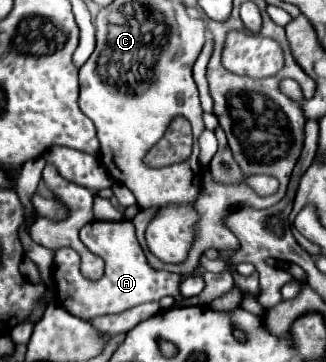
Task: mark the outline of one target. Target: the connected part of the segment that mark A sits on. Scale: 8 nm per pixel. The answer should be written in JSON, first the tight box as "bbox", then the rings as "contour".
{"bbox":[54,220,182,320],"contour":[[[130,220],[88,222],[80,230],[80,238],[92,254],[102,256],[106,268],[104,268],[104,276],[100,280],[90,282],[86,278],[82,278],[80,258],[74,250],[60,248],[56,251],[54,257],[54,280],[56,280],[56,290],[58,290],[56,296],[70,314],[88,320],[88,318],[102,316],[102,314],[116,314],[116,312],[134,308],[144,302],[158,302],[166,294],[174,296],[176,300],[182,300],[182,296],[178,294],[180,276],[172,274],[172,272],[164,272],[164,270],[154,270],[148,264],[138,240],[136,240],[134,224]]]}

